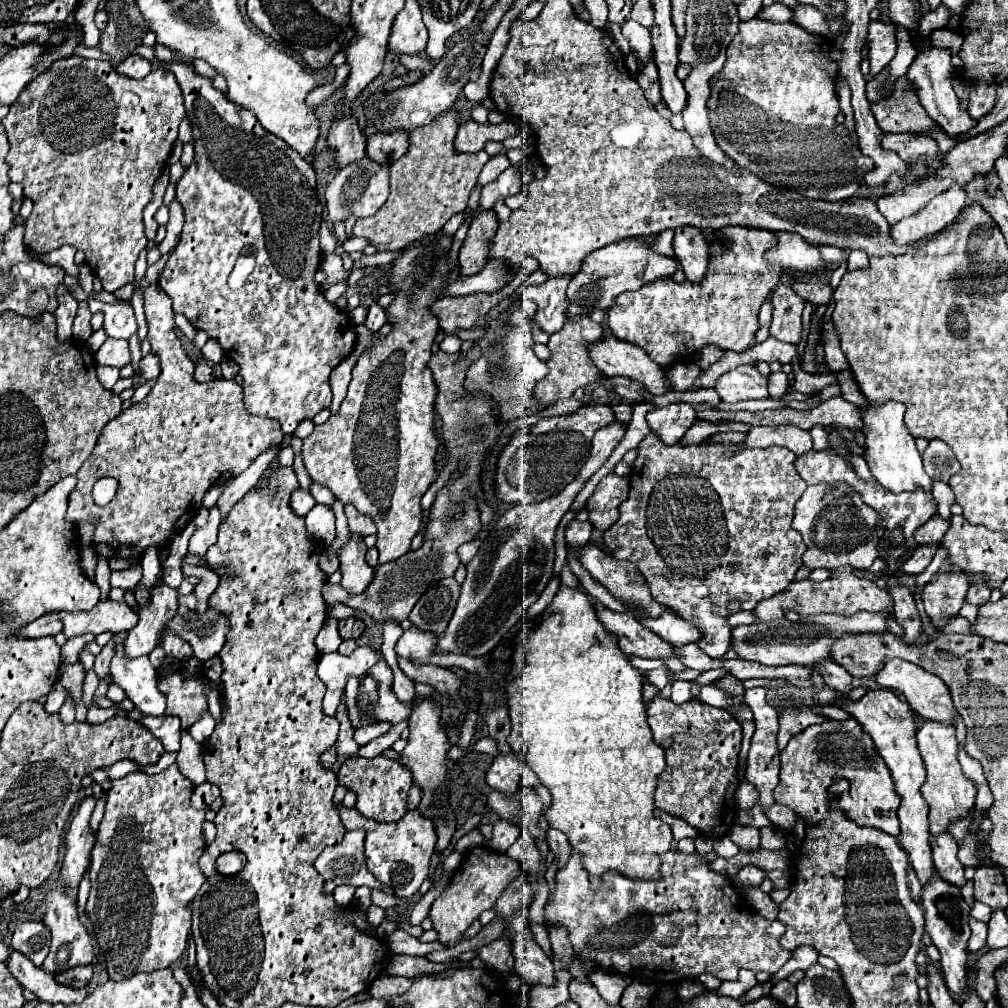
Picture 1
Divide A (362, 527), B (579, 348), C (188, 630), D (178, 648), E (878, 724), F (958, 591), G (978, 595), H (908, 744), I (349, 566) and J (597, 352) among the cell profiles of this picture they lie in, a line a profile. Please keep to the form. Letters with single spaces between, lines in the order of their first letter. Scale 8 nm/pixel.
A
B
C
D
E H
F
G
I
J

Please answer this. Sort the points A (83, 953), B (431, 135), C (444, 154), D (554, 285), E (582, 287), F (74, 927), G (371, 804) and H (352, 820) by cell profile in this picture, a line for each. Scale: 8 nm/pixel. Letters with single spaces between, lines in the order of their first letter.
A F
B C
D
E
G
H

